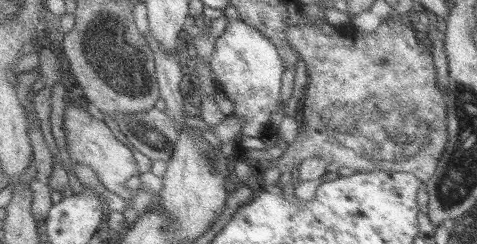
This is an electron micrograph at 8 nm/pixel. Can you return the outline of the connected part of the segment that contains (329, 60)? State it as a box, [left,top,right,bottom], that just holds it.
[275,19,447,184]

